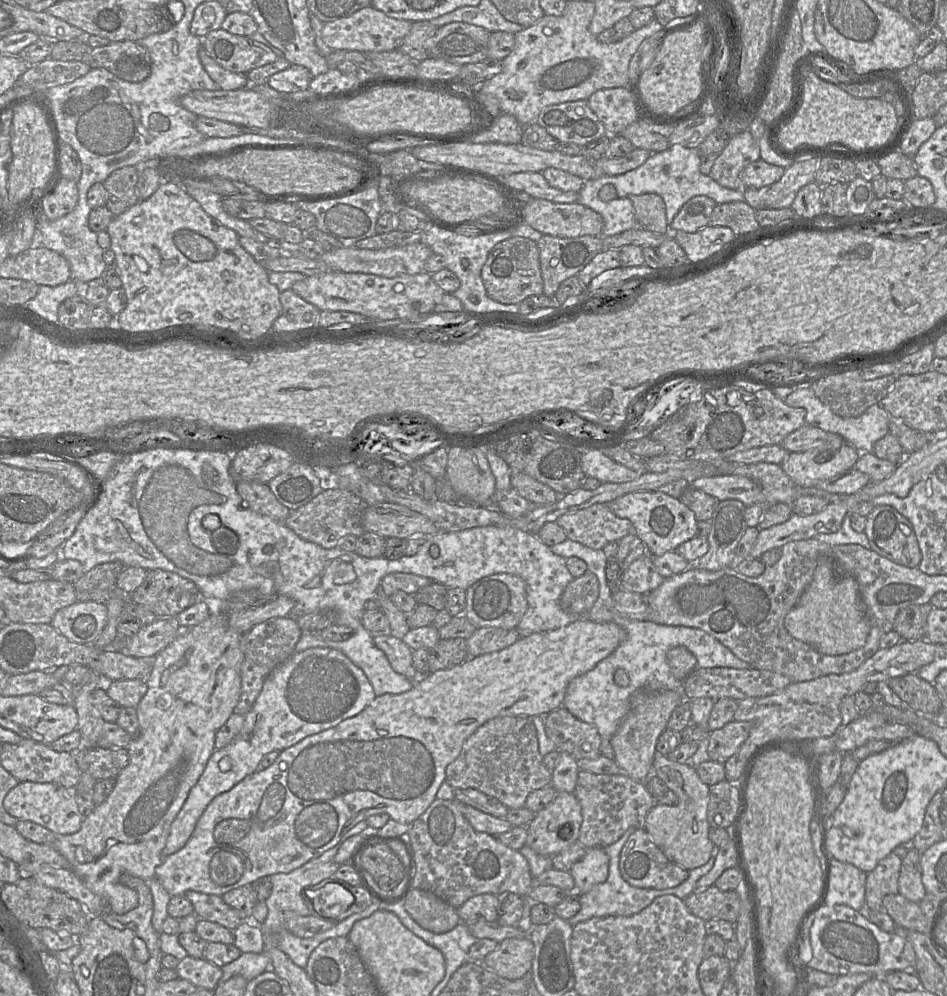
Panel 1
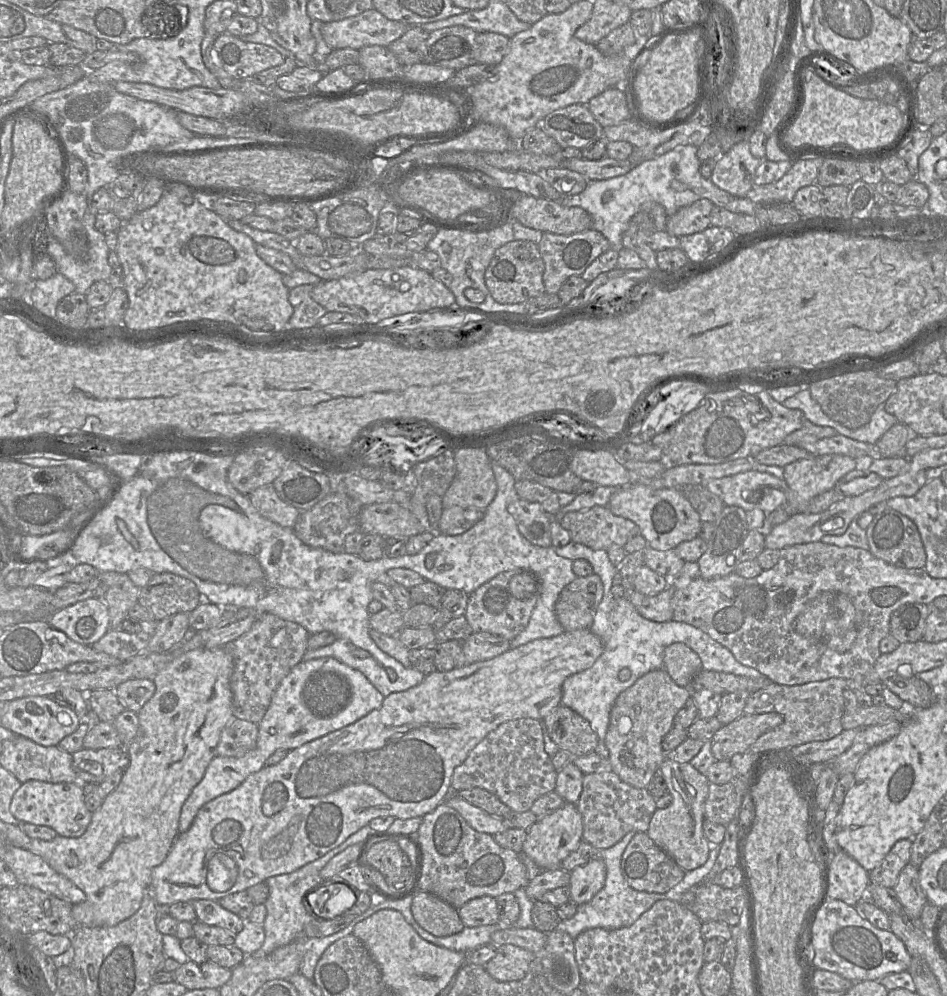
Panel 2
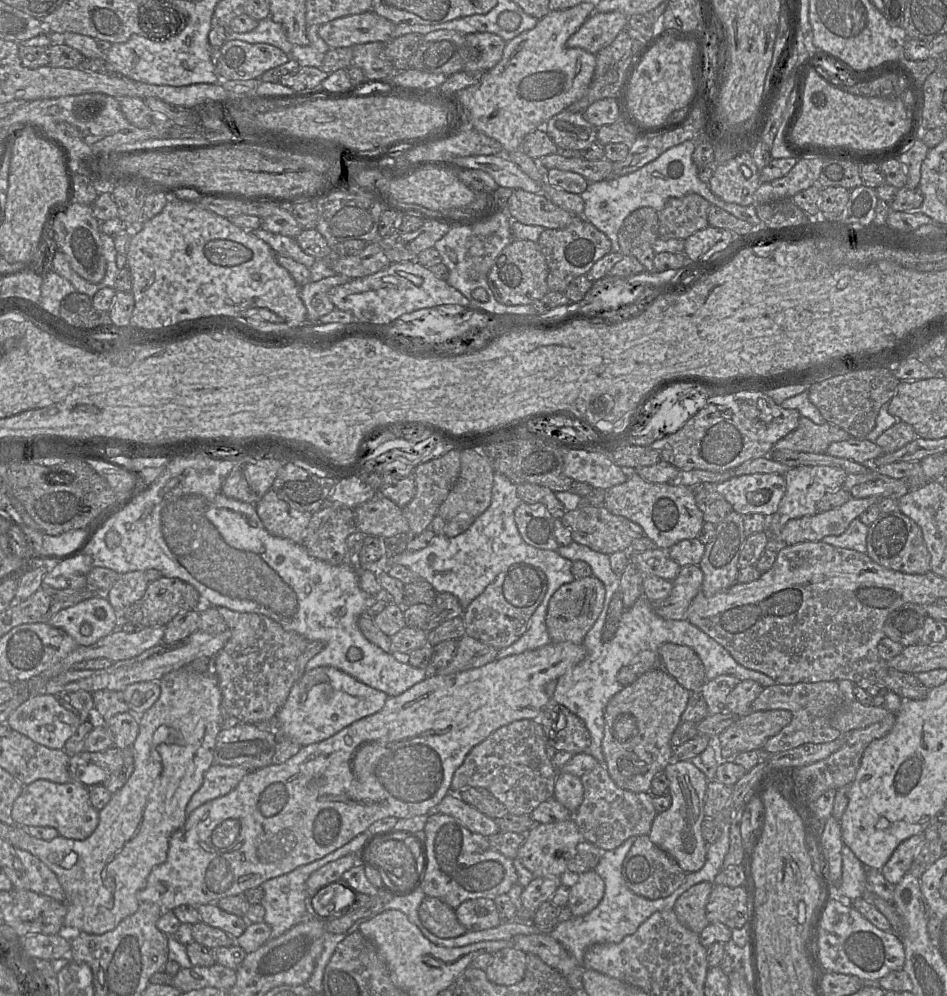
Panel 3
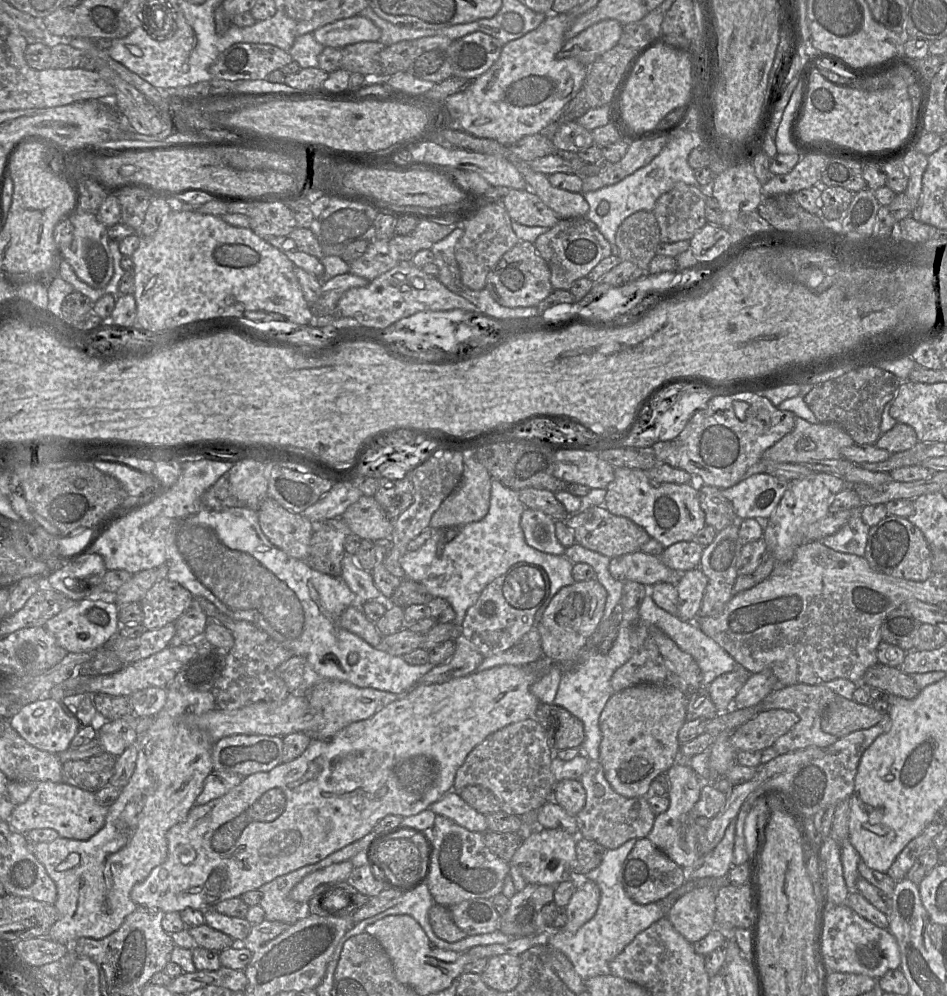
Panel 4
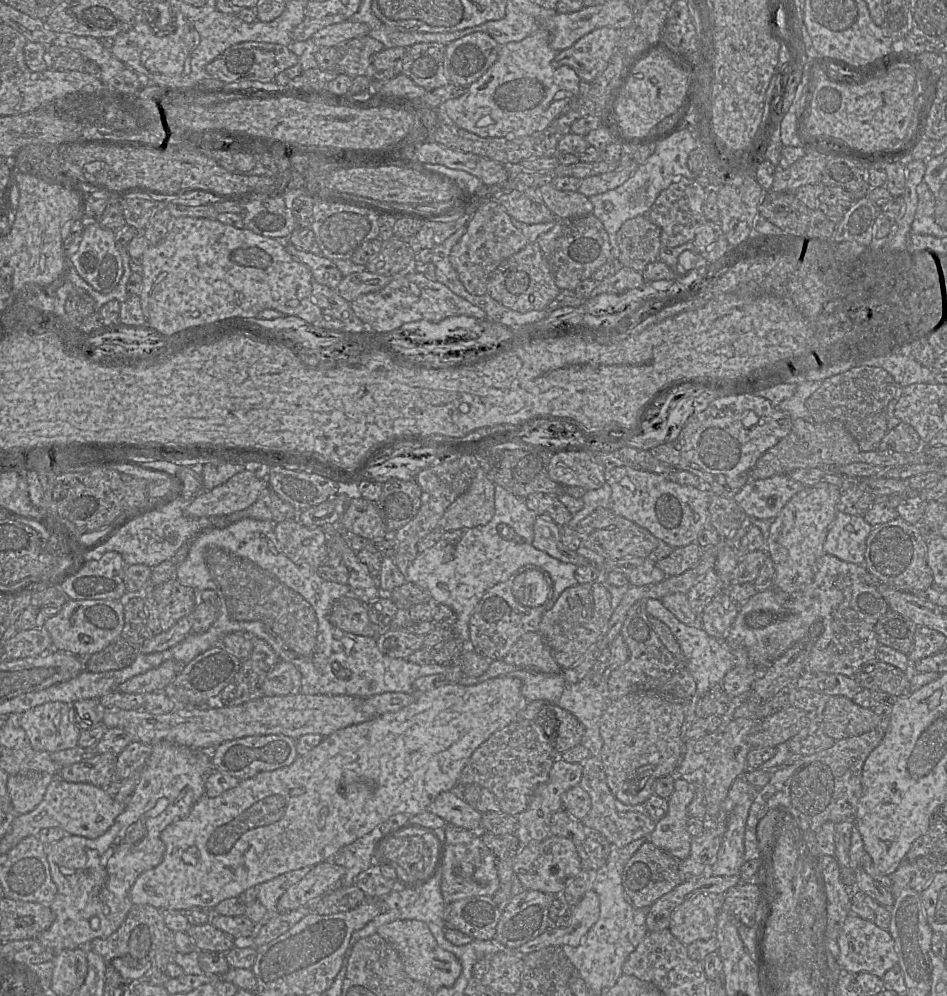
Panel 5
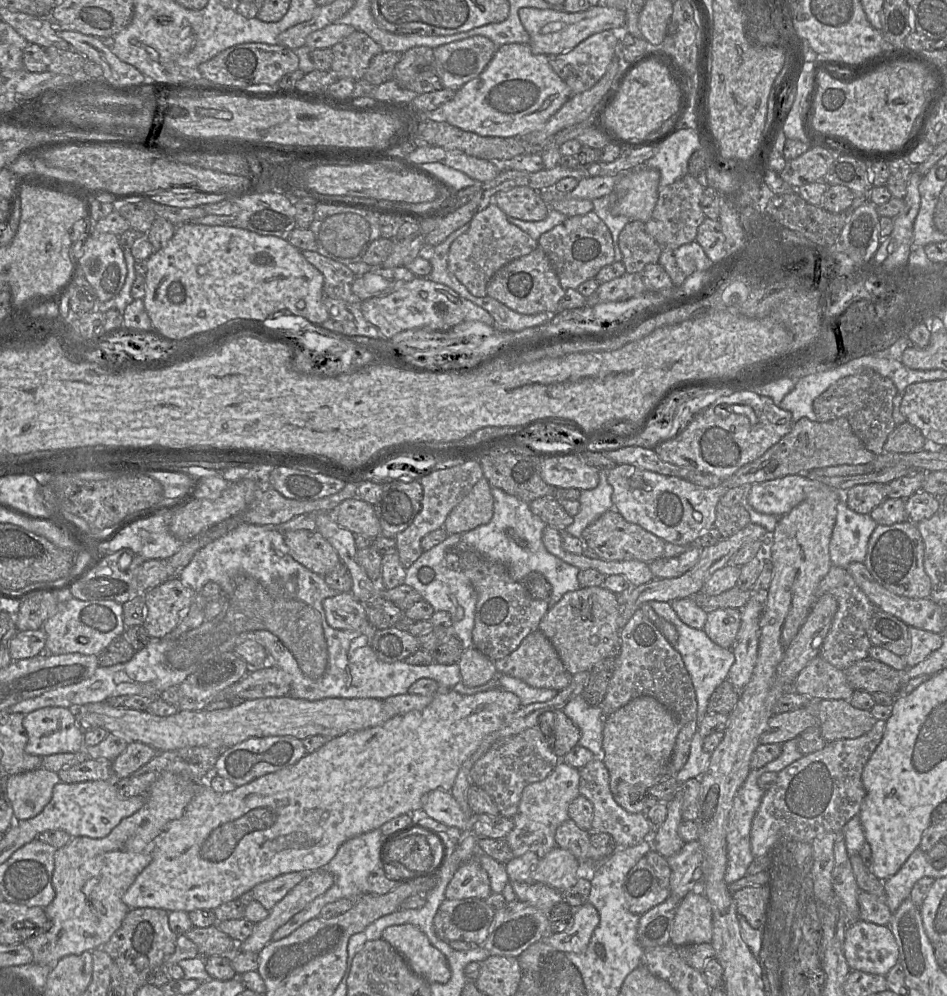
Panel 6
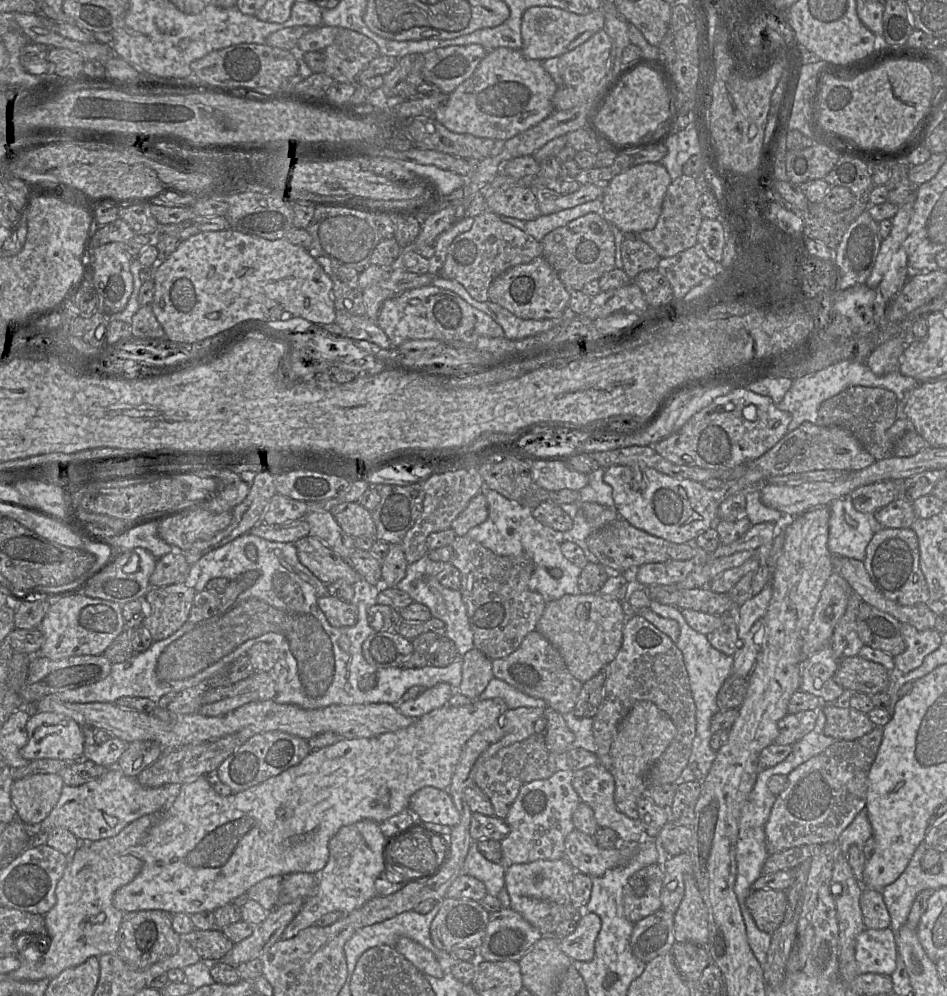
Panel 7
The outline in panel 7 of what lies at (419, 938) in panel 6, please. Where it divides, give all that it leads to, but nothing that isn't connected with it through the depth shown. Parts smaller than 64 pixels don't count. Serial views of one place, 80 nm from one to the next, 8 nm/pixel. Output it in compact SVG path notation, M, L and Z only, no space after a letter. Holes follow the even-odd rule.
M401 937L395 944L395 949L424 975L443 977L443 970L435 955L421 944L410 938Z

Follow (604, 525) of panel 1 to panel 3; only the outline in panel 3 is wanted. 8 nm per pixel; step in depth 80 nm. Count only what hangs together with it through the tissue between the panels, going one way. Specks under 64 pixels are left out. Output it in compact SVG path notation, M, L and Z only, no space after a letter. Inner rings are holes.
M580 505L575 510L566 511L560 520L571 531L574 542L608 555L617 551L630 551L632 542L644 536L640 525L626 517L610 513L604 506Z

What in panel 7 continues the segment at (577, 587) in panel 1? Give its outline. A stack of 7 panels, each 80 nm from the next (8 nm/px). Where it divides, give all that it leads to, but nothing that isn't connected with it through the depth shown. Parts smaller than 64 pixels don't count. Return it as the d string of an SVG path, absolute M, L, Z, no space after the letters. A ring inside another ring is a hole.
M600 593L565 594L547 603L536 625L536 630L558 650L571 675L581 683L609 665L621 647L626 617L620 602L605 599Z

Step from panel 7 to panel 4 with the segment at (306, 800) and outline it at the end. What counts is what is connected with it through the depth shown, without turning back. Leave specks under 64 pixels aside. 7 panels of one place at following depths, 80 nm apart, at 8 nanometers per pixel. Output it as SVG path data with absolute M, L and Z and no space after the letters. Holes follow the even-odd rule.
M501 665L483 671L475 671L442 684L416 684L372 717L348 725L330 739L313 740L299 757L281 763L270 771L251 774L243 778L225 795L202 805L194 805L183 822L174 825L167 831L168 854L166 860L154 867L143 881L133 886L130 892L131 899L138 906L159 909L164 913L181 912L186 908L205 911L214 908L217 903L223 900L240 897L243 893L259 889L279 876L321 861L370 833L374 826L387 815L409 817L427 810L432 803L453 790L457 770L477 745L491 734L512 723L527 719L535 720L540 701L531 693L530 687L537 679L537 673L530 667Z

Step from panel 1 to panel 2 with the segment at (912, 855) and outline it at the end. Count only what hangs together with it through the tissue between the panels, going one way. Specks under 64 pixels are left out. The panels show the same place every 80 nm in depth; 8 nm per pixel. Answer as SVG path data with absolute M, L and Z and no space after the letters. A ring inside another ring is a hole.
M908 863L901 870L894 891L902 904L904 915L919 923L923 907L928 902L920 885L919 868Z

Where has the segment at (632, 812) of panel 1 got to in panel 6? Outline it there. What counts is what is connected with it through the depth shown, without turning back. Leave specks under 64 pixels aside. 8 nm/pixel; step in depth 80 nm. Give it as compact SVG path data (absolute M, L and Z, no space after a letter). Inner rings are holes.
M594 759L579 769L579 793L593 805L593 819L589 831L603 832L612 836L618 848L636 845L644 839L649 839L665 820L667 803L648 795L644 801L642 813L629 813L614 800L610 791L610 777L605 764Z

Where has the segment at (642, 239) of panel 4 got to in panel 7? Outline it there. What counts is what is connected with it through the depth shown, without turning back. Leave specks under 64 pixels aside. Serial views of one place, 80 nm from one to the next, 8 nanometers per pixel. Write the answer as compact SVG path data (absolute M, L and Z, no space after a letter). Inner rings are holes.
M624 233L621 243L623 270L631 278L643 271L658 268L661 257L656 251L641 239L635 237L638 233Z

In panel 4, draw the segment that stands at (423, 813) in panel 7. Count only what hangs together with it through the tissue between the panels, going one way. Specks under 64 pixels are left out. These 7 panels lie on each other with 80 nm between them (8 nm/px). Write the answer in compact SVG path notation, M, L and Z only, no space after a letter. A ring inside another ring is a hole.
M455 790L447 792L428 809L436 815L449 818L471 832L485 833L488 831L485 816L469 806Z

